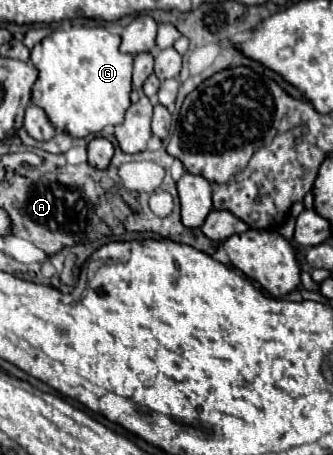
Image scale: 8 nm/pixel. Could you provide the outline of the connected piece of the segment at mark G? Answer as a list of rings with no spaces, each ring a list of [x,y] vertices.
[[[64,20],[52,25],[51,34],[31,50],[31,60],[39,70],[31,102],[47,112],[55,128],[77,138],[97,134],[109,124],[121,124],[131,104],[133,72],[133,56],[119,52],[121,38],[101,24],[89,25],[82,20]]]

